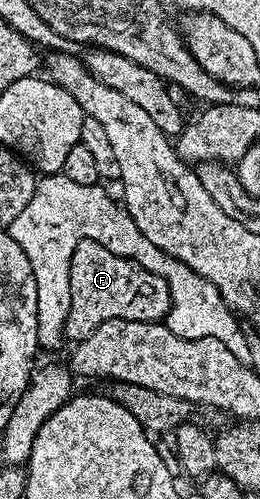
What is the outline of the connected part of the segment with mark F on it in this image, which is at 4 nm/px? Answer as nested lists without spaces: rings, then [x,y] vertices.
[[[92,239],[81,240],[73,249],[67,319],[63,322],[68,340],[87,339],[93,329],[114,319],[158,323],[166,320],[170,308],[171,289],[165,277],[145,269],[134,259],[114,255]]]

